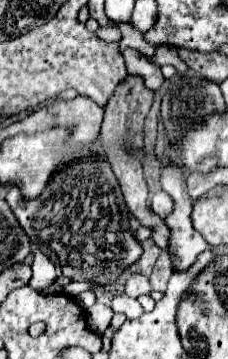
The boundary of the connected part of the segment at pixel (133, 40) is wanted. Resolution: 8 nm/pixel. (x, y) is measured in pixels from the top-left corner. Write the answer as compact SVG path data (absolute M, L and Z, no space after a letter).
M119 24L119 30L121 30L121 34L123 34L123 38L121 38L121 54L125 52L125 48L133 48L133 50L139 50L141 54L145 54L147 58L151 58L151 56L155 56L155 46L151 46L151 44L147 44L145 40L143 40L143 34L139 34L137 30L133 30L131 28L131 24Z

